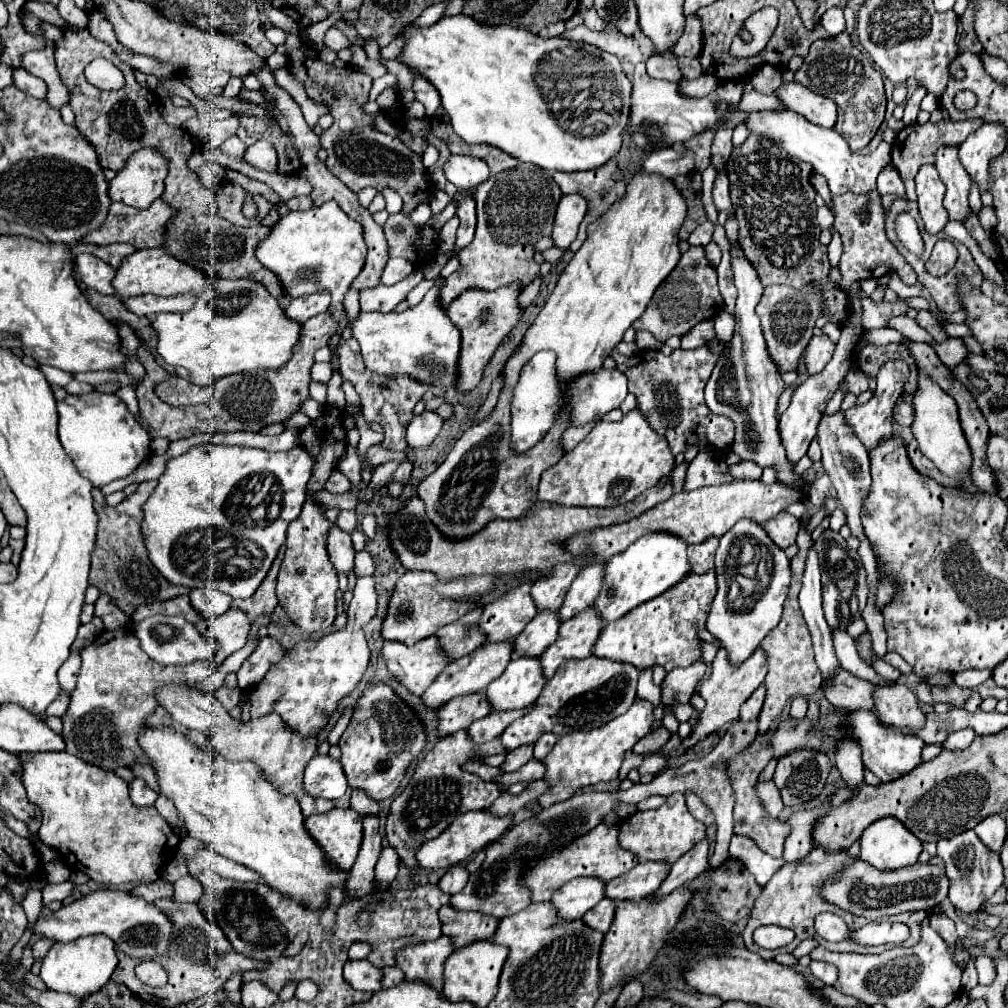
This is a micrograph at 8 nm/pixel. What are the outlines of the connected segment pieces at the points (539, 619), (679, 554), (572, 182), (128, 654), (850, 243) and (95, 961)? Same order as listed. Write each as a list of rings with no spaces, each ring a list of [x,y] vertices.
[[[541,610],[525,626],[525,630],[519,636],[515,636],[515,640],[513,640],[515,652],[517,654],[527,654],[527,656],[535,656],[535,654],[539,656],[539,654],[543,654],[543,650],[549,648],[557,640],[559,626],[561,626],[559,612]]]
[[[649,532],[641,536],[627,550],[615,554],[605,568],[605,586],[601,596],[595,600],[595,606],[605,622],[617,620],[635,606],[663,594],[667,588],[677,584],[681,576],[691,572],[687,560],[687,542],[671,532]]]
[[[607,160],[603,166],[587,172],[553,172],[563,194],[581,194],[587,200],[587,214],[579,226],[579,234],[571,244],[571,252],[577,252],[587,238],[587,226],[603,216],[623,194],[625,180],[615,180],[613,174],[619,170],[617,160]]]
[[[129,628],[103,630],[95,642],[81,650],[81,670],[77,686],[71,694],[71,702],[63,720],[65,750],[79,760],[93,764],[101,770],[113,772],[115,768],[131,768],[133,764],[151,764],[147,754],[139,746],[139,736],[147,718],[159,706],[157,690],[167,684],[191,686],[209,678],[217,664],[213,660],[199,660],[185,666],[161,666],[145,656],[137,638]]]
[[[865,194],[865,196],[835,196],[835,230],[841,234],[843,242],[843,256],[839,262],[841,270],[841,288],[843,292],[851,290],[851,284],[865,278],[881,278],[889,272],[896,272],[907,286],[913,286],[917,276],[913,268],[905,262],[905,258],[897,252],[897,248],[885,236],[885,222],[883,222],[883,204],[881,194]]]
[[[95,934],[95,936],[77,938],[65,944],[55,942],[43,960],[41,978],[49,990],[67,992],[77,998],[85,998],[87,994],[101,990],[109,982],[115,968],[117,968],[117,954],[115,954],[113,940],[109,940],[103,934]]]

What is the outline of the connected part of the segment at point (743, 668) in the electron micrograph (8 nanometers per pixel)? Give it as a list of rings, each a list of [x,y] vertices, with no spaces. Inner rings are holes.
[[[761,646],[745,660],[741,662],[739,666],[733,666],[729,662],[729,654],[725,648],[721,648],[713,660],[713,666],[711,666],[711,674],[701,682],[701,688],[699,688],[699,694],[705,698],[705,708],[699,716],[699,726],[693,728],[693,736],[683,740],[683,746],[677,750],[677,754],[681,754],[683,750],[695,746],[699,740],[703,740],[705,736],[717,732],[721,726],[725,726],[727,722],[731,720],[737,720],[739,718],[739,708],[741,704],[753,694],[753,690],[757,690],[765,676],[767,676],[767,668],[769,668],[769,662],[767,662],[767,654],[761,652]]]

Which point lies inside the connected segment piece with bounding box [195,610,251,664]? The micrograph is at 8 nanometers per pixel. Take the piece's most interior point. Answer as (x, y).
(230, 631)

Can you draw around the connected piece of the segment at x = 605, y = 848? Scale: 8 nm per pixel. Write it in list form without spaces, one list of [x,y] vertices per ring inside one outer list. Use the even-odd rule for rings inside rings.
[[[619,820],[613,824],[599,824],[597,828],[593,828],[593,832],[581,836],[581,840],[573,842],[569,848],[561,848],[561,852],[549,852],[549,856],[545,856],[547,860],[533,864],[533,872],[525,876],[525,884],[529,884],[529,888],[533,890],[533,902],[551,900],[555,890],[577,876],[599,876],[601,880],[609,882],[639,864],[639,858],[633,852],[619,846],[619,832]]]

